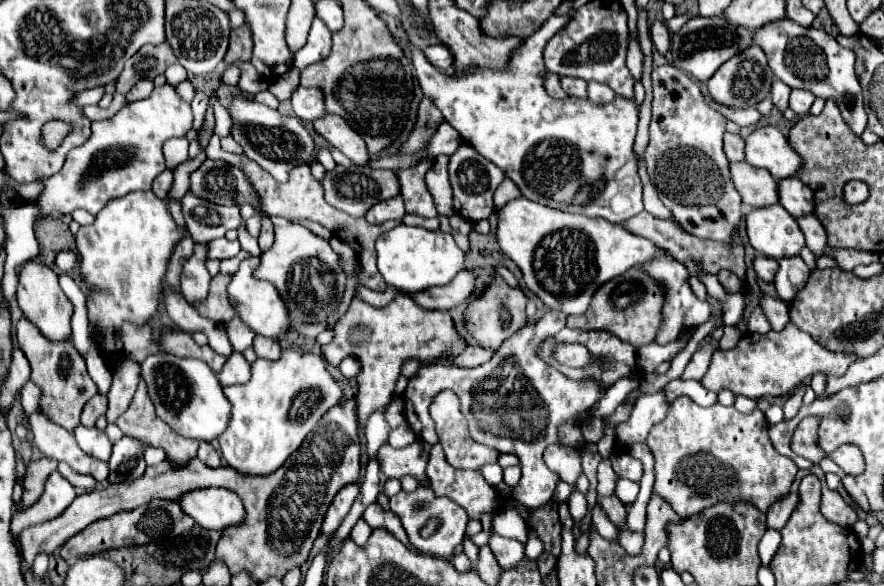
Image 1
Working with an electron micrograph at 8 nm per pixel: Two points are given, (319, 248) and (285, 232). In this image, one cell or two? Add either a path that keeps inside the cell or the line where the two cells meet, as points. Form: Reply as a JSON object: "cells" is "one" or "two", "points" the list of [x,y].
{"cells":"one","points":[[303,241]]}

